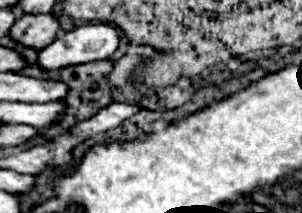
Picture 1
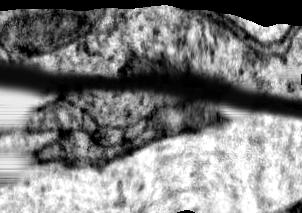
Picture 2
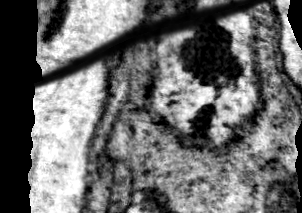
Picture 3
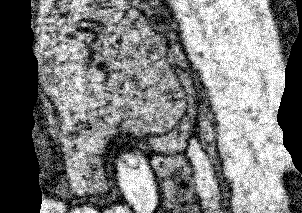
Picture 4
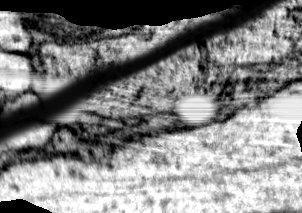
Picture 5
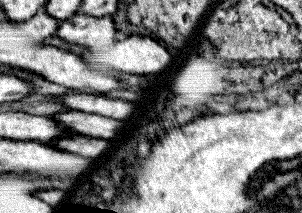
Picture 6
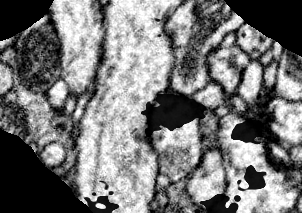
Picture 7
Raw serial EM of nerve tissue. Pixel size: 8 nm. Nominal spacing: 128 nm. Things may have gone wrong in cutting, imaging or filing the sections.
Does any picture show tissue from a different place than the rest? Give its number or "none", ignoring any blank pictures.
7

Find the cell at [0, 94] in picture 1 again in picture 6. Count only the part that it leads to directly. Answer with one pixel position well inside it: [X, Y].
[114, 109]

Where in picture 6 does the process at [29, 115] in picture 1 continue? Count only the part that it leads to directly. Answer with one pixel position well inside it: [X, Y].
[93, 127]

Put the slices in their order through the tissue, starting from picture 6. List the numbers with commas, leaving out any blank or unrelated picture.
6, 1, 4, 5, 2, 3

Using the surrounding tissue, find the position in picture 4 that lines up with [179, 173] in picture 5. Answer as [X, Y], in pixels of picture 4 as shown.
[236, 51]

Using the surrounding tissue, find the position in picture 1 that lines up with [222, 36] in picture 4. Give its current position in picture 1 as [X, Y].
[207, 144]

